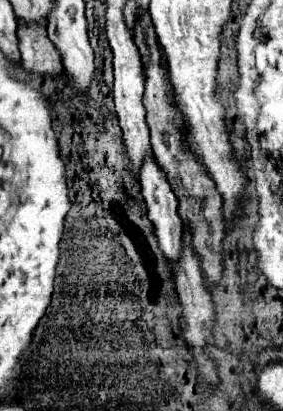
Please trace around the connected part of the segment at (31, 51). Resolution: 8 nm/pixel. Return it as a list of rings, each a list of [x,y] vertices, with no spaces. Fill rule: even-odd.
[[[17,22],[17,38],[21,60],[27,70],[57,76],[63,70],[61,54],[47,36],[47,22],[23,24]]]

